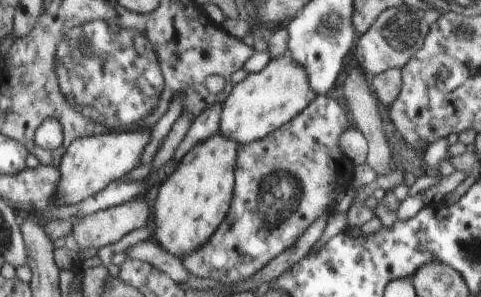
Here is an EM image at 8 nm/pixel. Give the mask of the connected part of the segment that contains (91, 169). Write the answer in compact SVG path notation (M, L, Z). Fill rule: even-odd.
M141 128L135 131L106 132L105 134L79 138L67 150L66 157L63 158L60 165L62 182L54 202L58 206L85 202L86 199L105 190L111 181L121 180L121 177L125 177L129 171L133 171L137 165L141 165L141 155L145 151L145 145L151 139L152 129Z

